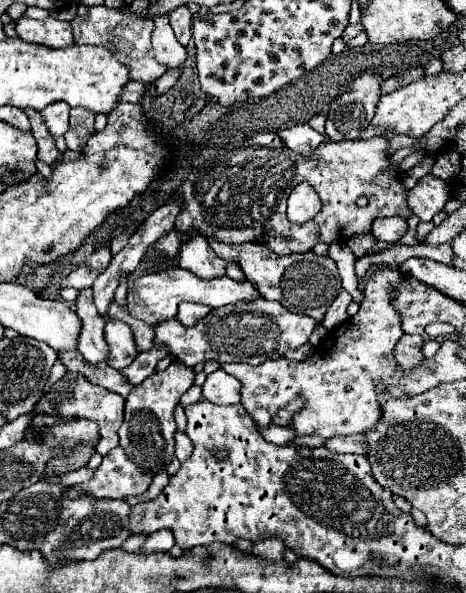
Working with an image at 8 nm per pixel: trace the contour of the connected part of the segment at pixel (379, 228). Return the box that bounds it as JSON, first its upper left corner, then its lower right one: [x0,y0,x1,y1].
[371,216,407,244]

